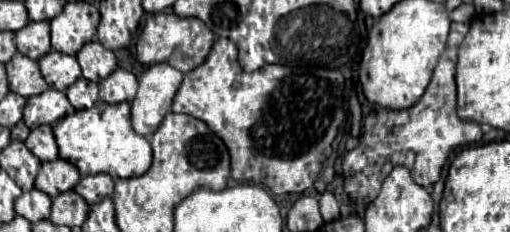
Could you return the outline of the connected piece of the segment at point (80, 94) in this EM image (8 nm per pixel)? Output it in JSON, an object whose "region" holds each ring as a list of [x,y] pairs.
{"region":[[[79,77],[79,79],[65,91],[65,95],[67,95],[67,99],[71,101],[71,105],[73,105],[75,109],[89,109],[89,107],[93,107],[95,101],[97,101],[99,89],[97,89],[97,83]]]}

